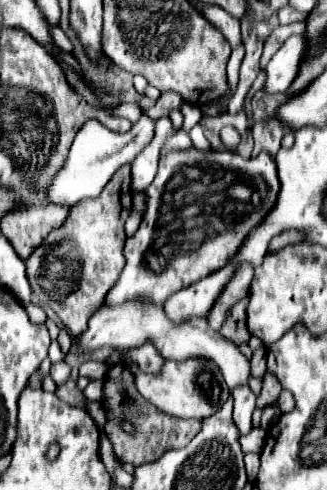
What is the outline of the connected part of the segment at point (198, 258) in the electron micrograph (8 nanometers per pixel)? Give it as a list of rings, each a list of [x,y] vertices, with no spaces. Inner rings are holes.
[[[190,148],[184,152],[162,154],[158,174],[144,194],[146,206],[140,228],[132,238],[126,240],[126,266],[114,288],[108,292],[106,304],[122,304],[132,298],[144,298],[162,306],[170,294],[206,278],[206,274],[214,274],[214,270],[220,270],[220,266],[226,266],[226,262],[238,254],[244,238],[250,236],[250,230],[258,228],[266,214],[270,214],[274,208],[278,196],[278,174],[270,154],[244,160],[230,152],[202,152]]]

